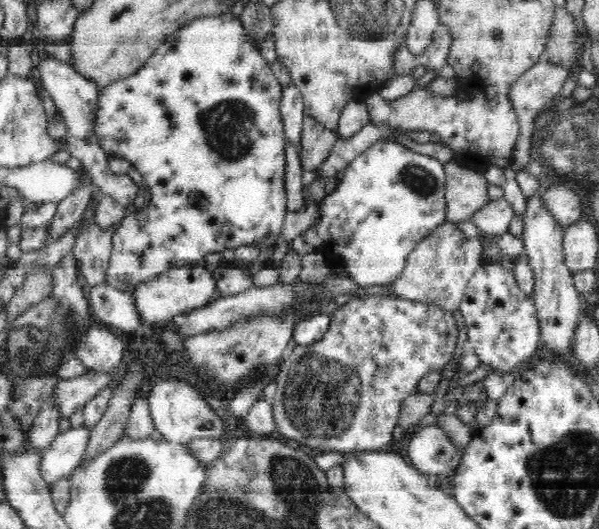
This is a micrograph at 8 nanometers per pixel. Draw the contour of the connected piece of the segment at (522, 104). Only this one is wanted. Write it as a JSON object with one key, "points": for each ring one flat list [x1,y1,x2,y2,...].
{"points":[[538,60,535,65,532,65,525,73,521,74,519,79,511,85,509,91,509,100,513,104,513,110,517,114,520,124,520,134,513,149,513,155,510,159,510,167,515,172,525,169,531,160,531,151,533,147,533,131,534,131,534,118,541,113,541,109,550,105,551,101,557,97,558,93,563,87,569,70,563,64,555,64,547,62,547,60]]}

